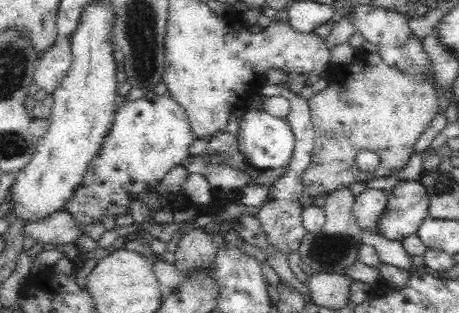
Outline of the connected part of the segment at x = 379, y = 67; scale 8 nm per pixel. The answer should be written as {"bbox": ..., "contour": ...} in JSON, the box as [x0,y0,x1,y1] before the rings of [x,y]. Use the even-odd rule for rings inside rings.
{"bbox":[302,52,438,204],"contour":[[[358,52],[353,61],[344,65],[337,65],[333,70],[333,77],[309,101],[310,119],[315,137],[312,149],[312,161],[302,176],[304,191],[302,203],[310,204],[310,196],[319,196],[319,193],[337,192],[339,189],[349,188],[353,183],[364,183],[377,177],[392,177],[407,167],[411,156],[415,153],[415,143],[421,134],[431,125],[431,120],[438,109],[433,75],[407,75],[407,72],[397,71],[395,67],[384,65],[380,55],[376,52]],[[371,151],[379,158],[377,169],[363,171],[357,165],[357,155]]]}

